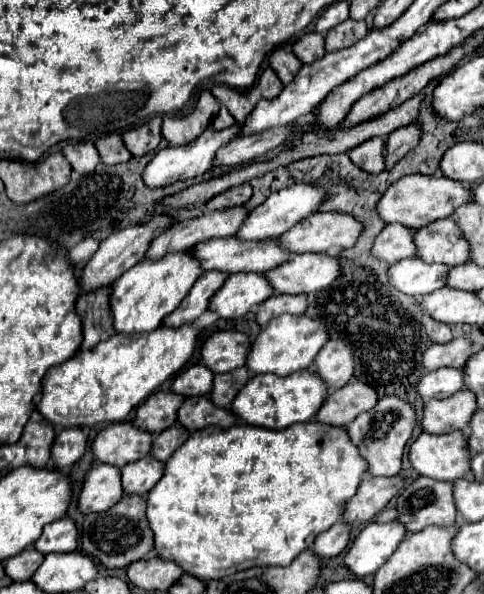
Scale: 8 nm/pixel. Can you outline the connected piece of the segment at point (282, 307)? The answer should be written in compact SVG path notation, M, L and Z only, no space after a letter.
M273 294L265 302L259 304L259 310L255 314L255 322L259 326L265 326L273 316L281 314L303 314L307 308L305 296L289 296L289 294Z

